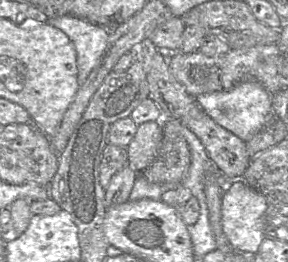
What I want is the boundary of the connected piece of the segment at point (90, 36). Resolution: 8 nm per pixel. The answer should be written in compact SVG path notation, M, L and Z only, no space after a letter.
M76 16L48 18L47 23L63 31L73 43L78 83L82 85L107 46L109 30Z

